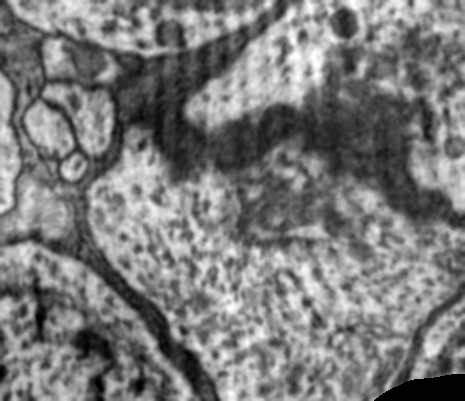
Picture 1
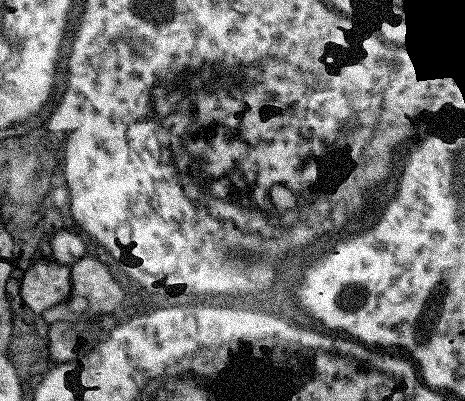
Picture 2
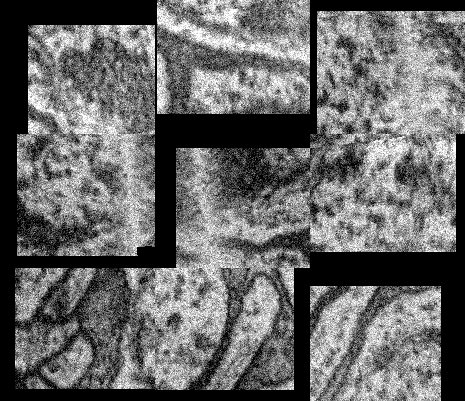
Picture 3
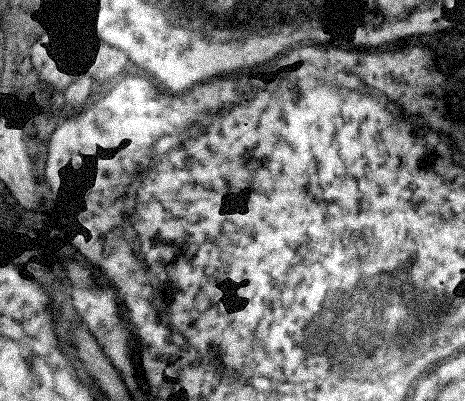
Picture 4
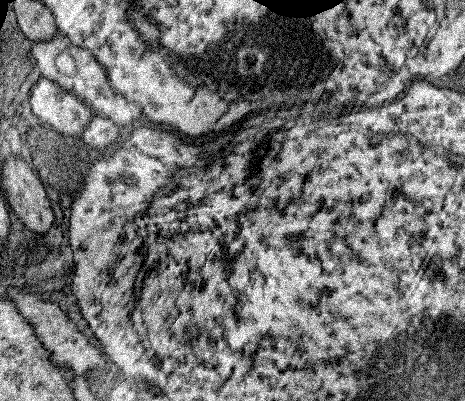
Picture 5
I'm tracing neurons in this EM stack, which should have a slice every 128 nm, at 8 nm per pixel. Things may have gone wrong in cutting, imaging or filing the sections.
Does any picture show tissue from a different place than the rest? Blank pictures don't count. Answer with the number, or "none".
none

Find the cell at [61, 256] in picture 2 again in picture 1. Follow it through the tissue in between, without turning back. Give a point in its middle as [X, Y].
[72, 169]

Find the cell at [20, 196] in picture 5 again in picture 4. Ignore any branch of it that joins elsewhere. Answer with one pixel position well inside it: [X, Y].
[7, 157]

